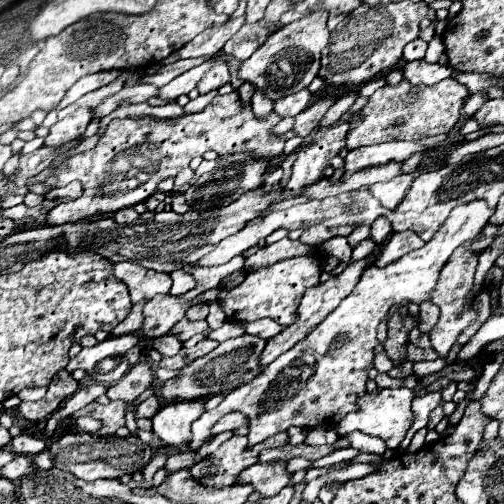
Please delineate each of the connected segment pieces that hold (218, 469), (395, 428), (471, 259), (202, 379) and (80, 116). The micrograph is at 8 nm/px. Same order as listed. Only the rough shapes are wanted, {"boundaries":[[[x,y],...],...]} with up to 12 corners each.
{"boundaries":[[[288,432],[252,448],[232,436],[190,474],[204,486],[232,486],[262,450],[288,444]],[[386,388],[358,398],[336,432],[358,430],[398,448],[414,422],[414,392]],[[460,246],[442,268],[430,302],[440,308],[432,348],[444,358],[476,320],[478,258]],[[240,336],[164,382],[160,396],[210,398],[256,378],[266,340]],[[92,112],[76,114],[56,122],[46,136],[46,146],[62,146],[86,132]]]}

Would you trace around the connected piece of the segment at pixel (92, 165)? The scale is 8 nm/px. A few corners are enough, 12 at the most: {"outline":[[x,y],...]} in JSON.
{"outline":[[238,90],[196,114],[112,120],[100,142],[44,168],[84,194],[48,212],[78,222],[134,206],[214,150],[278,158],[276,112]]}

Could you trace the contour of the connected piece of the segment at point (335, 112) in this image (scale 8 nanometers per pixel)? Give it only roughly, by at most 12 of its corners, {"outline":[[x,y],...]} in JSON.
{"outline":[[351,91],[326,112],[318,128],[338,121],[354,104],[358,91]]}

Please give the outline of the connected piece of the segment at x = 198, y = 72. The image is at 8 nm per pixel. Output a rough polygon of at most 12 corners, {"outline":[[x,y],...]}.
{"outline":[[212,60],[180,74],[158,88],[158,98],[170,102],[188,94]]}

